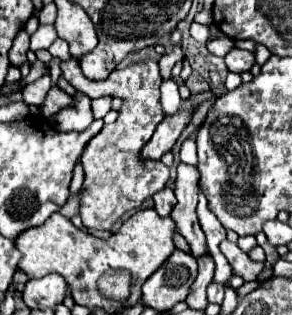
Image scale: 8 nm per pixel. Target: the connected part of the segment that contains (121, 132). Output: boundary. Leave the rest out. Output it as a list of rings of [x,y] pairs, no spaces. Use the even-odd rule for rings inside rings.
[[[69,58],[61,62],[61,74],[75,90],[91,98],[117,96],[123,100],[119,118],[113,124],[103,126],[103,130],[85,146],[81,154],[85,182],[81,190],[79,214],[83,218],[83,226],[109,230],[125,212],[139,208],[147,198],[163,190],[169,180],[169,168],[161,160],[141,160],[143,146],[151,140],[157,124],[165,116],[159,96],[159,86],[163,80],[159,74],[159,64],[157,60],[141,60],[123,70],[113,70],[109,78],[95,82],[81,74],[75,58]]]

